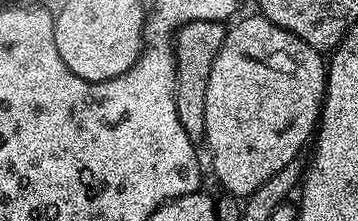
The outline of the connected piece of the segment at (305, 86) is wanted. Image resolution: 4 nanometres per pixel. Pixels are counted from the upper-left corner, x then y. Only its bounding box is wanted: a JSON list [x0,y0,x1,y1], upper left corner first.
[204,16,326,200]

